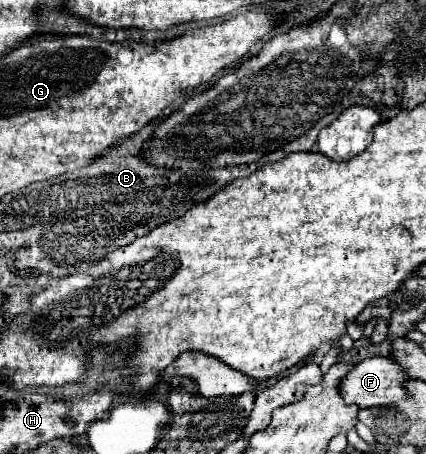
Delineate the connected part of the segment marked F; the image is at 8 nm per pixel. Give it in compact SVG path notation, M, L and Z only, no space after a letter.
M369 357L353 365L353 369L341 379L339 393L347 405L359 405L365 407L377 407L377 405L393 405L407 397L403 389L403 381L407 381L407 375L401 365L397 365L389 357Z

